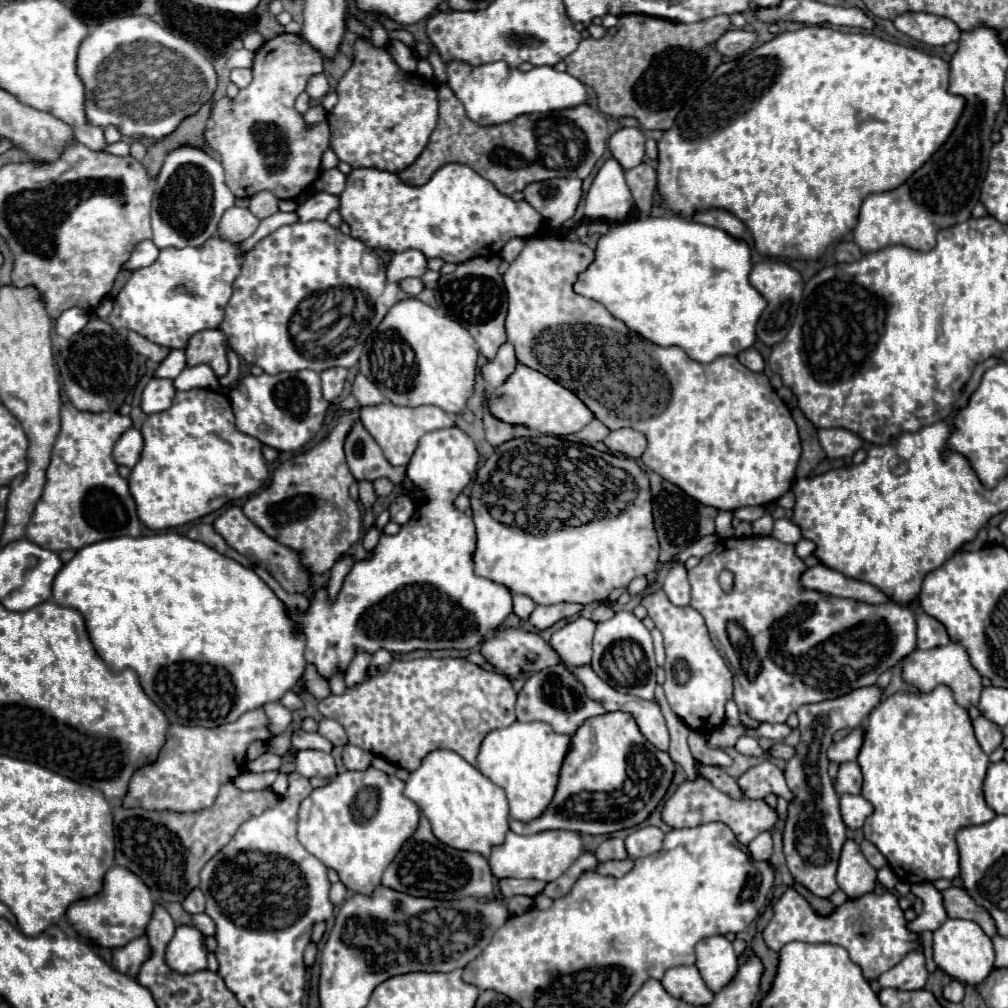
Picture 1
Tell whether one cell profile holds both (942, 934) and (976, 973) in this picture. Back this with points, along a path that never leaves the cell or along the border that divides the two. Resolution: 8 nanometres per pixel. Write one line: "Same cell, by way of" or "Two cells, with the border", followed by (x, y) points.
Same cell, by way of (944, 960)

